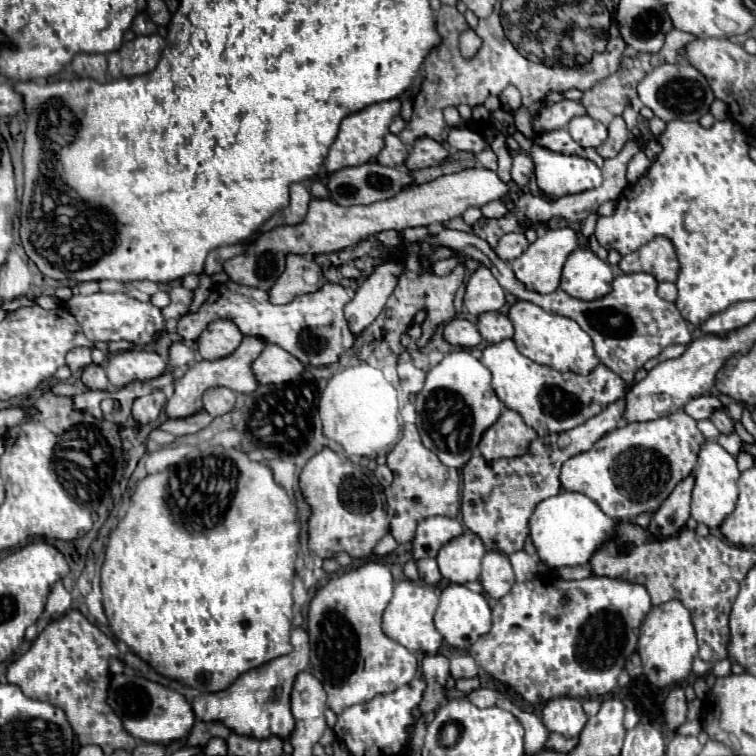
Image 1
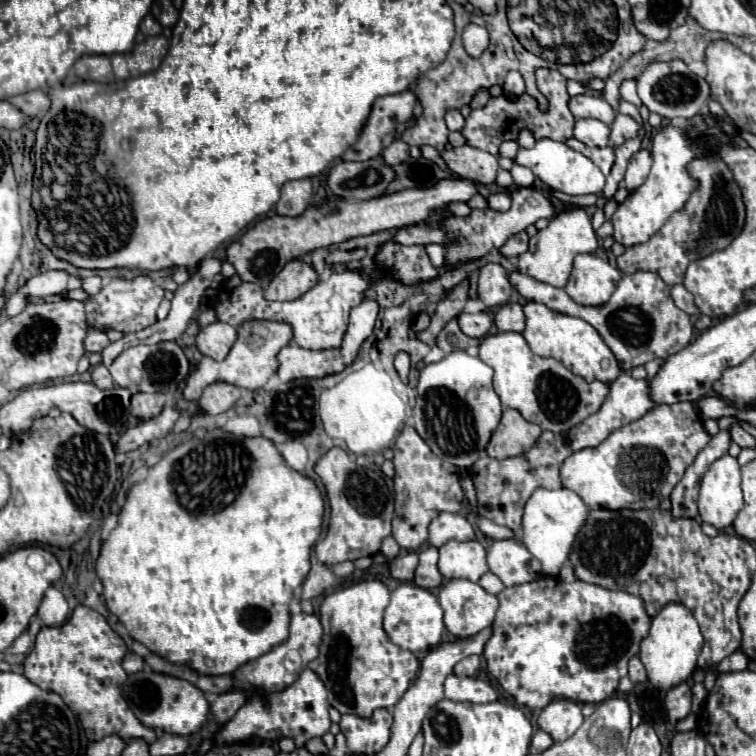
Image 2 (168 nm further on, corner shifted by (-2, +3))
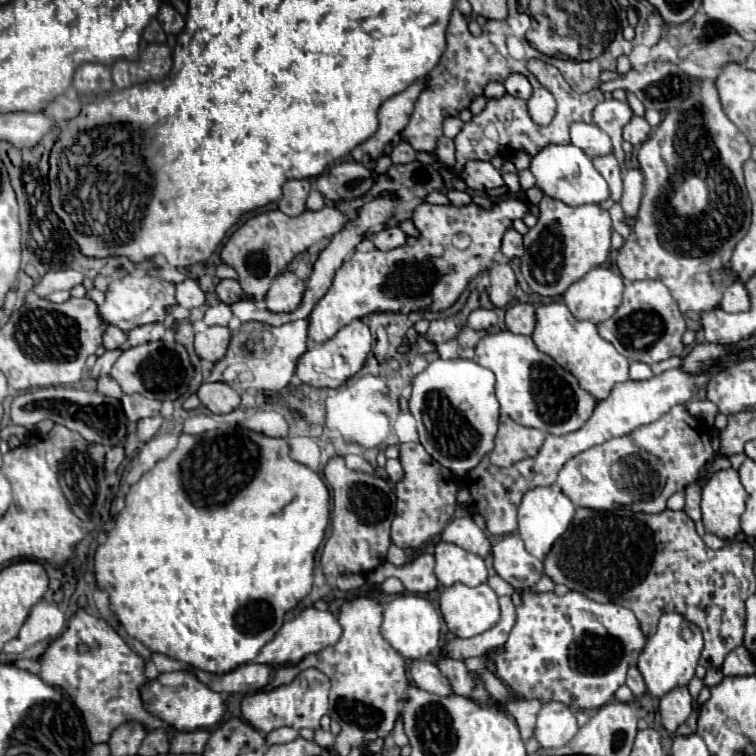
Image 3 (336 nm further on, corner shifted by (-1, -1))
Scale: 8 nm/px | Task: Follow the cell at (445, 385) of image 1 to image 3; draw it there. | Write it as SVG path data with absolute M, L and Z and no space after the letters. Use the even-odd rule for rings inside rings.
M435 360L413 378L409 410L417 420L423 448L455 476L465 476L493 450L499 422L495 374L473 360Z

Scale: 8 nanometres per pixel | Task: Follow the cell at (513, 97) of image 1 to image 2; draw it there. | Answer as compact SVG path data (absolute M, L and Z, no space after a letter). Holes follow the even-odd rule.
M508 72L502 88L504 88L504 96L514 100L514 98L524 94L524 80L522 80L522 76L518 72Z

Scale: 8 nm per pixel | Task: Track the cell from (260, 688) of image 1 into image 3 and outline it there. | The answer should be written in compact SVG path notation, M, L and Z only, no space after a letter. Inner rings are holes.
M313 606L305 608L299 616L295 616L291 622L285 622L281 626L281 630L277 632L277 636L267 642L261 652L257 654L255 662L267 662L267 664L285 664L285 662L291 662L291 664L297 664L299 660L303 660L307 654L313 654L313 652L319 652L327 646L333 646L341 636L341 626L337 622L337 618L331 614L331 612L323 612L323 610L317 610Z

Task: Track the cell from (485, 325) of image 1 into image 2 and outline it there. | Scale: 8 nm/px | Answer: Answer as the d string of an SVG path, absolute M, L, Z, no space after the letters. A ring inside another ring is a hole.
M504 304L494 312L494 326L498 332L522 332L524 330L524 314L520 304Z

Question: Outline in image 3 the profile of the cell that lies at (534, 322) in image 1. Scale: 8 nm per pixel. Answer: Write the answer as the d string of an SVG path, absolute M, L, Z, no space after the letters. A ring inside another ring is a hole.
M551 302L537 308L537 326L531 338L539 350L571 372L579 380L579 386L597 400L605 400L615 384L629 380L629 360L621 356L611 342L599 336L595 324L575 320L563 302Z

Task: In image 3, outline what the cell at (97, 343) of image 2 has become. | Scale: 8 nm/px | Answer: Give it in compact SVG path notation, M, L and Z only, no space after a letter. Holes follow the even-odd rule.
M109 326L105 330L105 336L103 336L103 346L107 350L113 350L113 348L119 348L123 342L127 340L127 332L117 328L117 326Z

